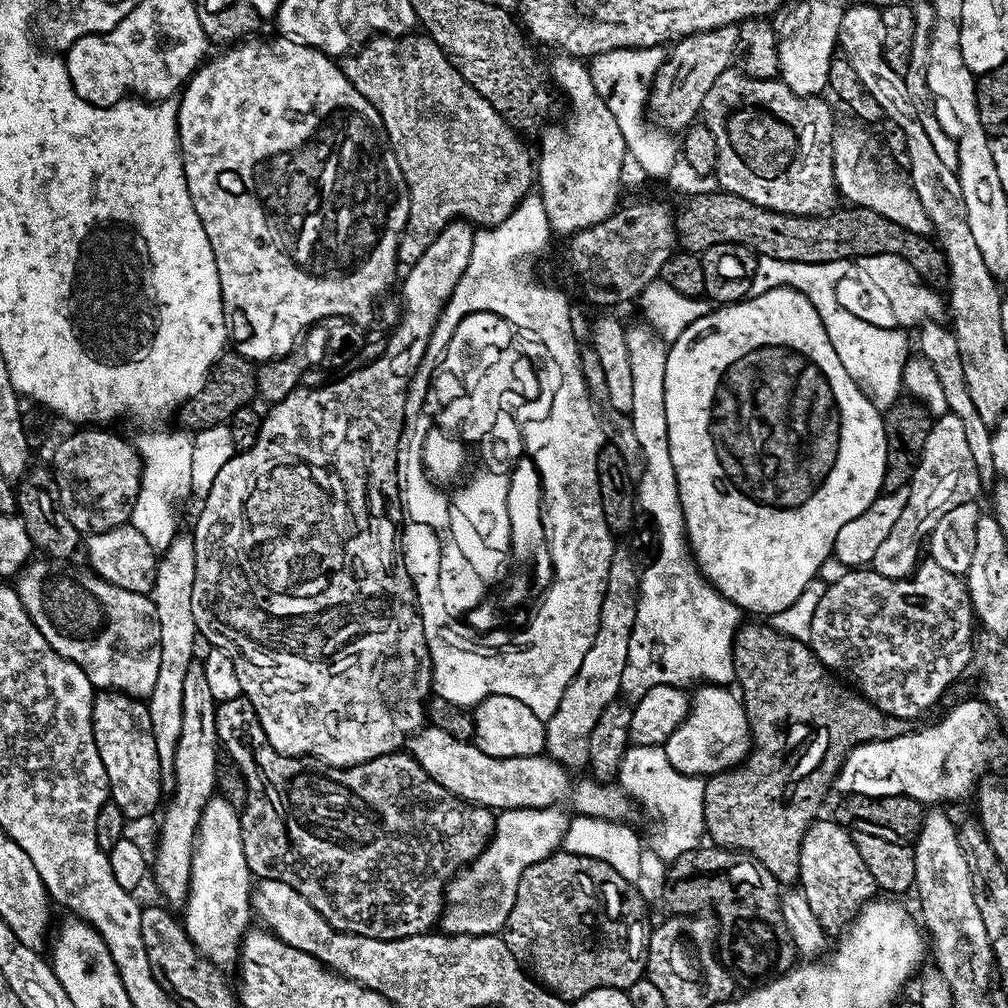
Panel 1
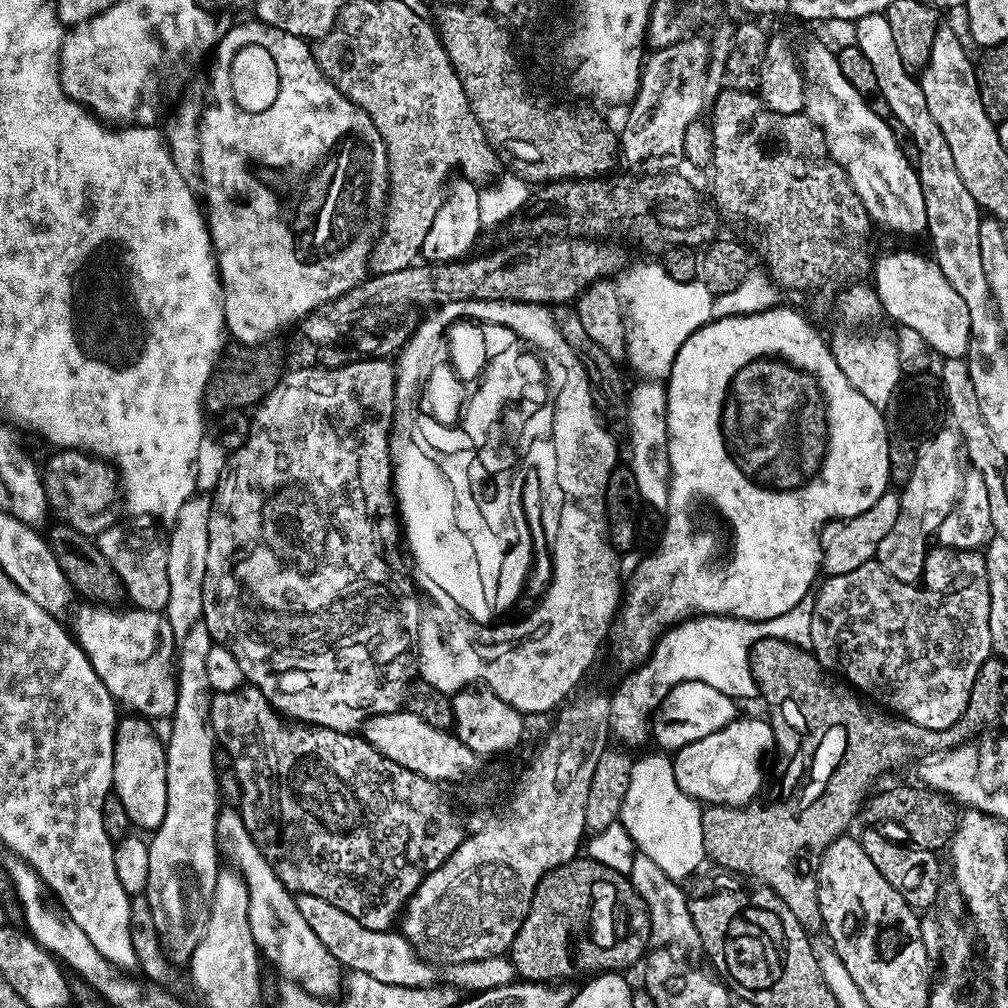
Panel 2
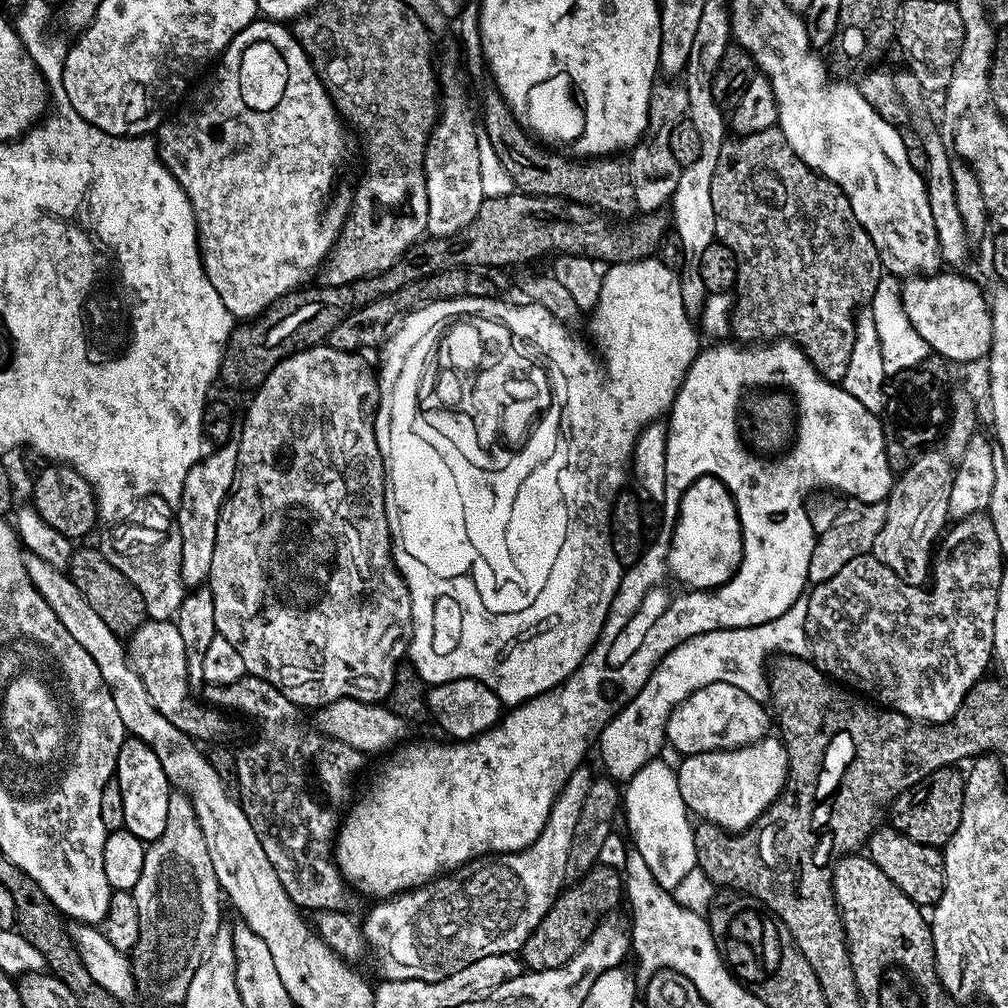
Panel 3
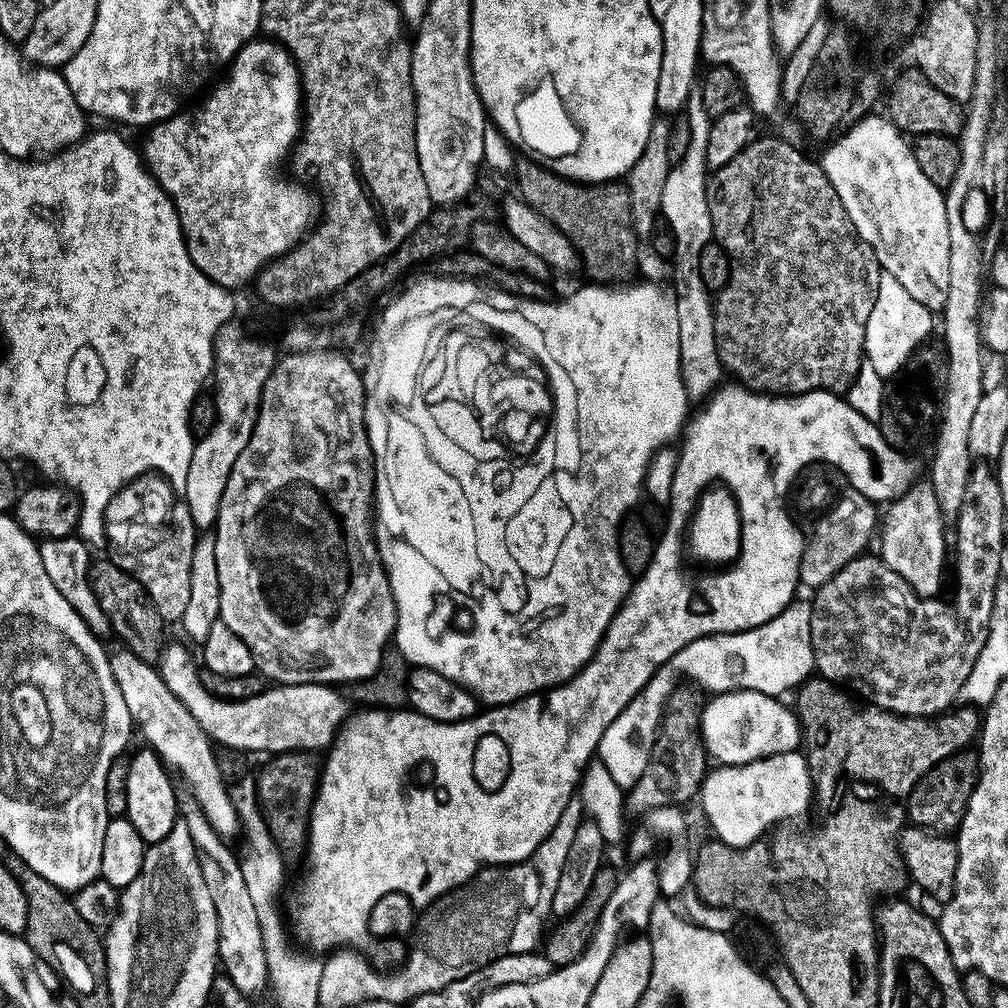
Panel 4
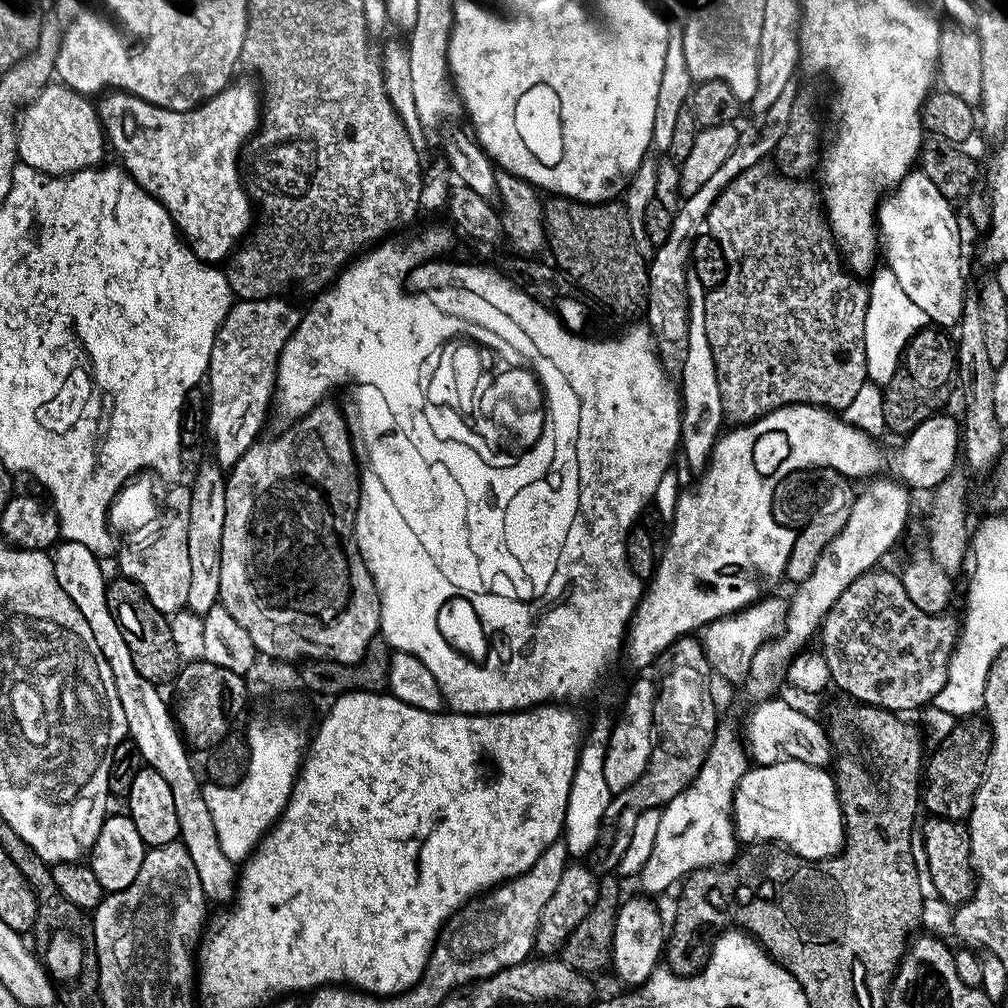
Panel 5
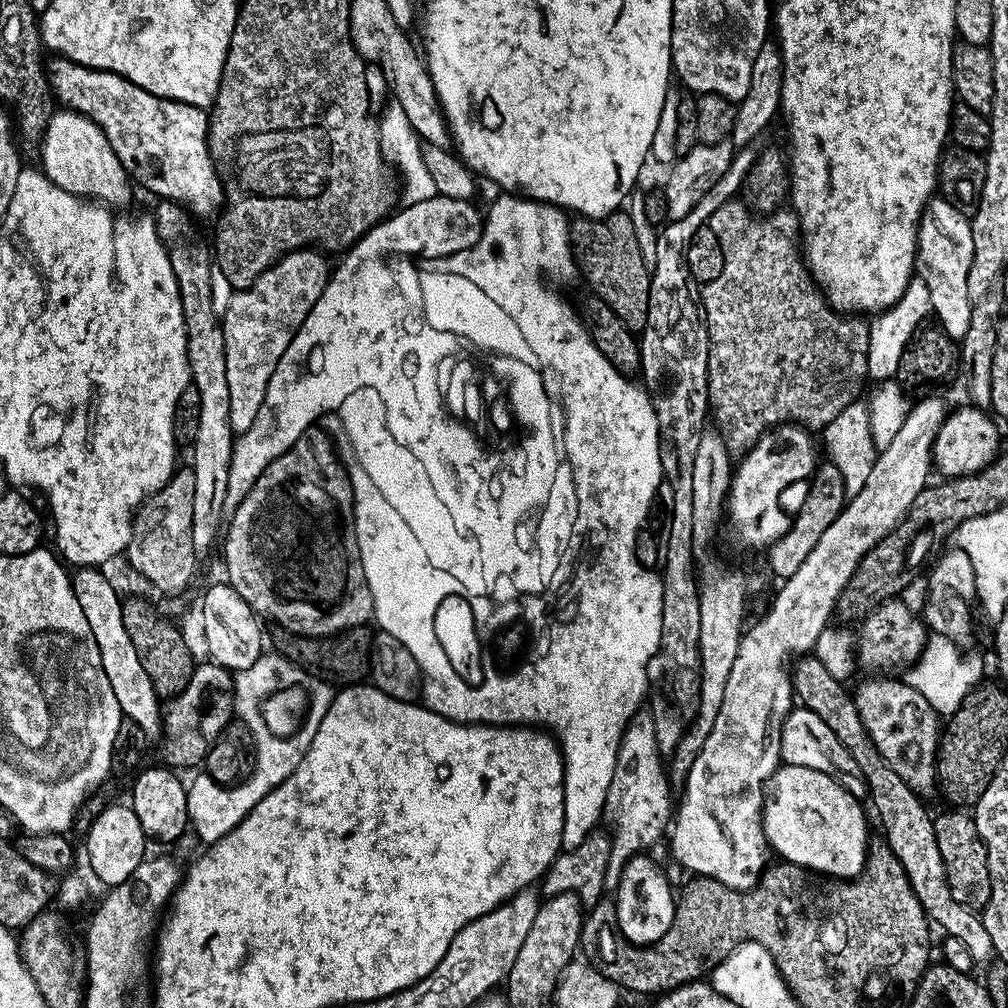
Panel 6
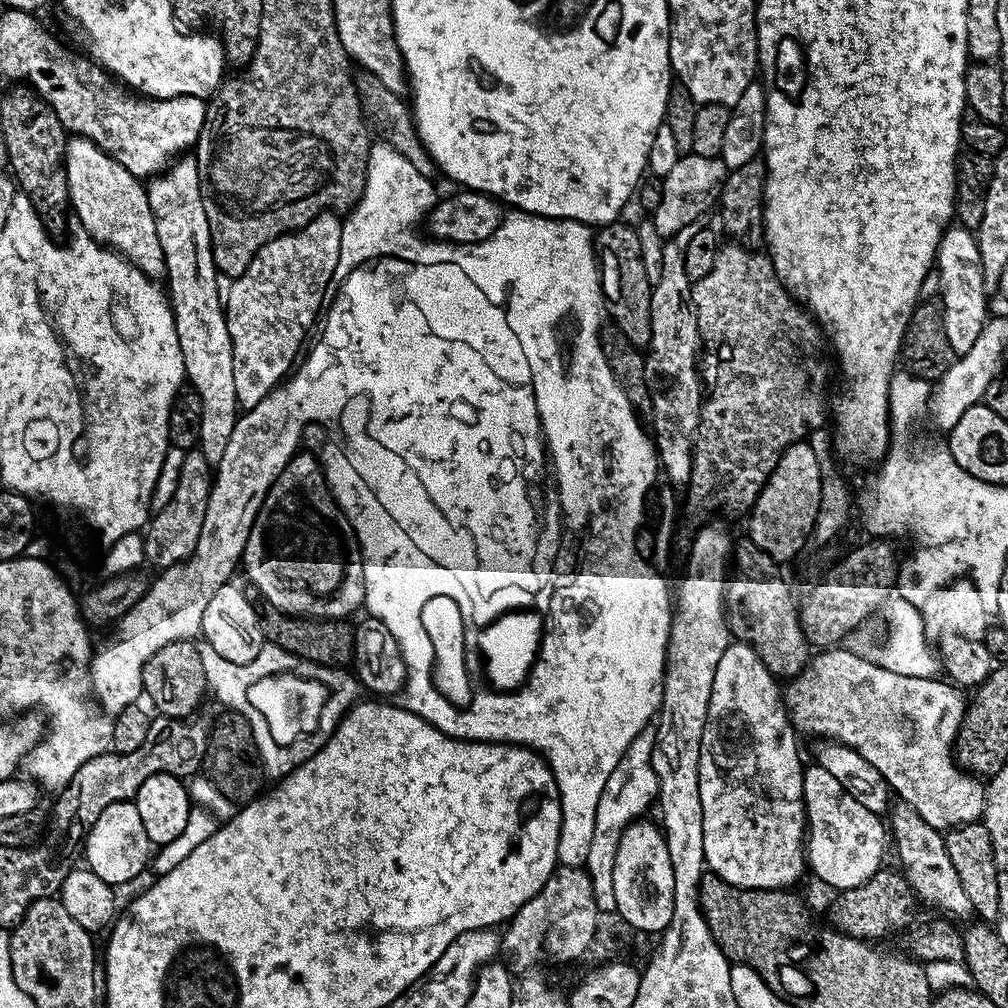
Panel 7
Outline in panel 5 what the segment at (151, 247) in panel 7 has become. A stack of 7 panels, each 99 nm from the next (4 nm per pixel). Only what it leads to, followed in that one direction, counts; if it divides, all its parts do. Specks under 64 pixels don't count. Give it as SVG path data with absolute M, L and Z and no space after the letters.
M53 82L43 88L38 98L28 101L26 107L19 113L16 130L16 155L19 163L30 166L39 172L51 176L70 176L82 168L94 168L101 163L106 152L106 137L104 128L100 125L100 114L95 103L92 104L83 92L75 92L73 88L59 82Z

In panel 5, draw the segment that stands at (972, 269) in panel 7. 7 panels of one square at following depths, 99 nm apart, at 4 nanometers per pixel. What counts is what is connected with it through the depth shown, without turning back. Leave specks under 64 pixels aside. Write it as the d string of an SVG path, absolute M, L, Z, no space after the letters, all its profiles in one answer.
M913 170L900 181L895 190L889 191L887 195L881 199L878 205L878 240L882 245L882 256L888 259L886 268L892 272L895 284L901 287L908 295L909 300L916 304L918 308L925 311L929 321L933 325L939 326L944 330L952 330L960 323L960 319L966 314L966 303L964 304L964 244L960 241L960 224L956 221L956 212L953 201L947 200L942 194L942 190L938 190L938 186L934 186L934 182L930 182L930 178L926 178L926 174L922 170Z

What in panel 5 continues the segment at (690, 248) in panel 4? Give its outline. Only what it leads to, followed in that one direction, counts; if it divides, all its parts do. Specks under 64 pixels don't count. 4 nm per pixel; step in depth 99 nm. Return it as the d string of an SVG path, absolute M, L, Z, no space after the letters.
M695 278L688 282L688 337L682 361L678 391L680 393L680 448L684 460L696 471L703 473L708 467L714 446L726 428L726 417L722 406L722 390L718 390L718 370L714 362L714 350L710 350L710 338L706 338L705 289Z

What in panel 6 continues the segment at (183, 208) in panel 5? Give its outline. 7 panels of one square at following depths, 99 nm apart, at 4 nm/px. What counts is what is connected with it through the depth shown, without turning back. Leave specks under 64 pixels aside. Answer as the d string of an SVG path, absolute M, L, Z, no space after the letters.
M63 58L49 59L46 64L46 75L49 89L61 105L71 111L90 118L106 134L114 154L118 154L118 162L127 170L129 177L137 185L140 184L148 192L153 192L160 200L172 200L175 204L183 204L193 217L215 217L221 211L224 202L224 187L212 165L212 155L208 149L209 113L203 108L195 108L189 104L179 104L177 100L162 100L160 97L142 90L142 86L134 86L125 76L113 72L103 72L101 68L87 68L75 64L73 60Z

